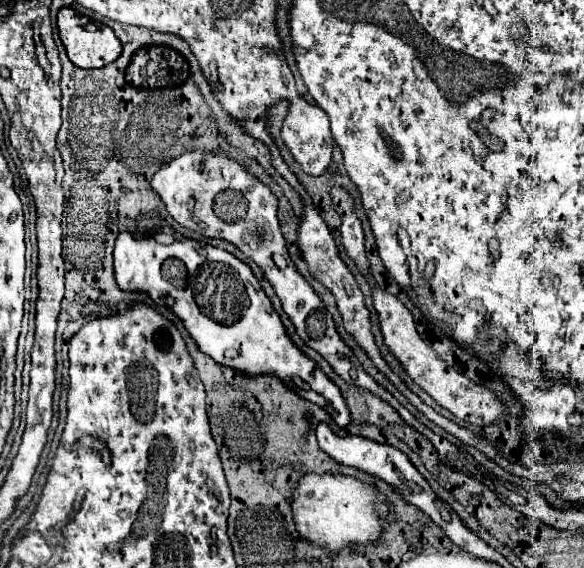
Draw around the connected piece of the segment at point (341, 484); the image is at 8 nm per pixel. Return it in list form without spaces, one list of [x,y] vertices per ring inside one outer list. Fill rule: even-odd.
[[[304,475],[298,489],[294,489],[292,511],[298,533],[332,551],[340,551],[352,543],[374,543],[392,519],[386,499],[374,487],[342,475]]]

